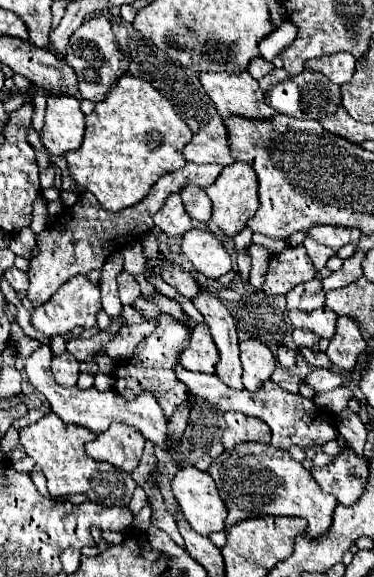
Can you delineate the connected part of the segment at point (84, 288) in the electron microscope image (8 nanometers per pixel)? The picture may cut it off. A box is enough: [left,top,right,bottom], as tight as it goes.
[31,276,101,336]

